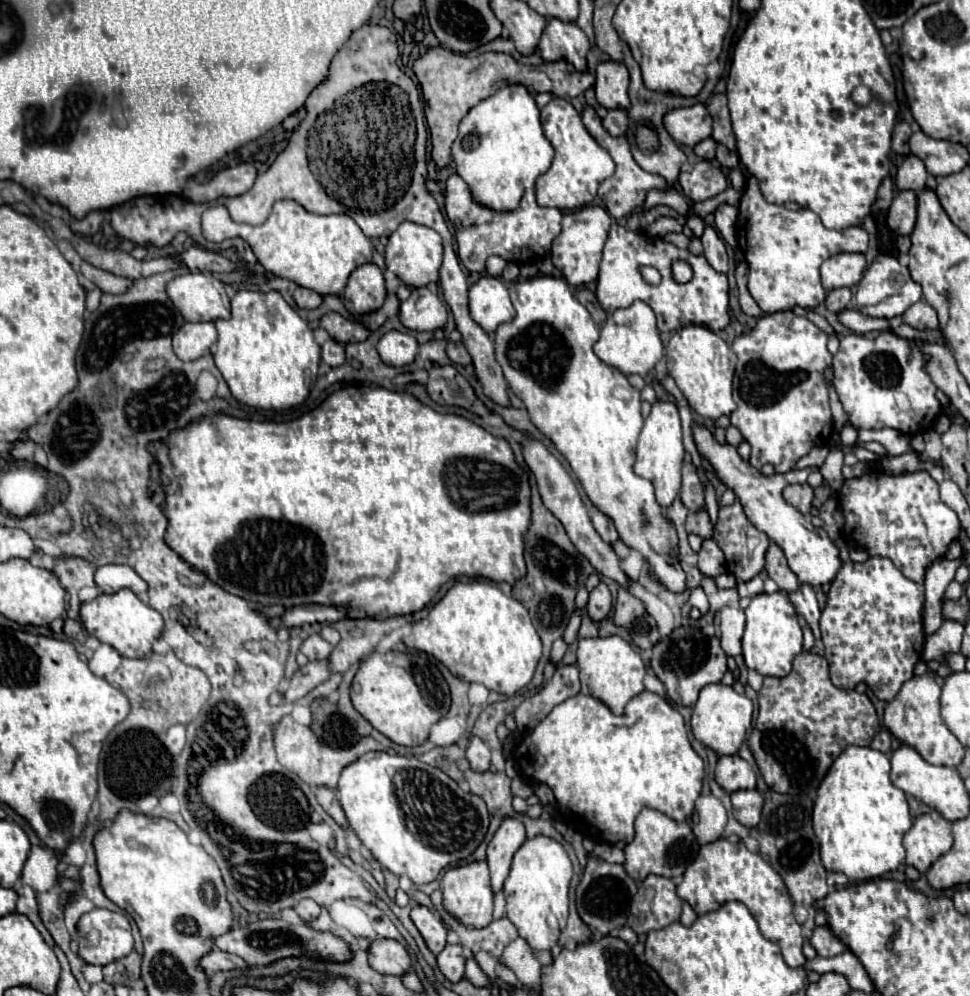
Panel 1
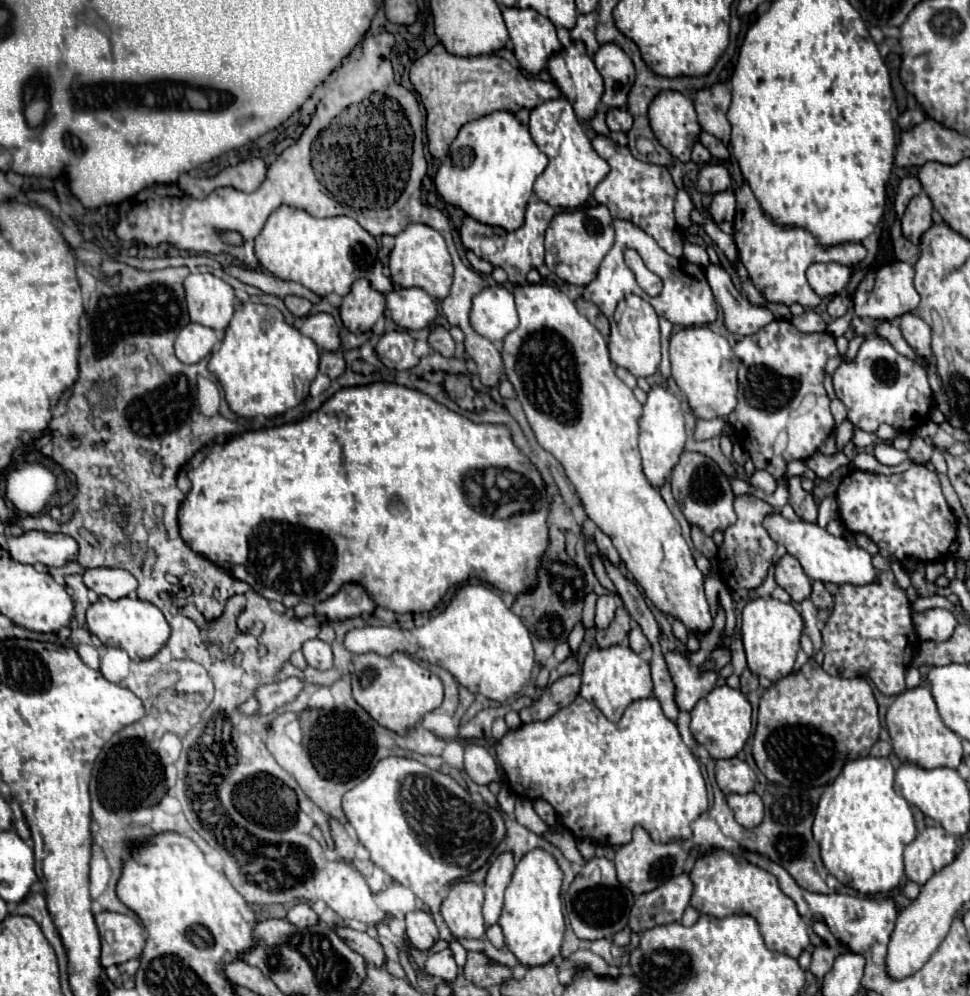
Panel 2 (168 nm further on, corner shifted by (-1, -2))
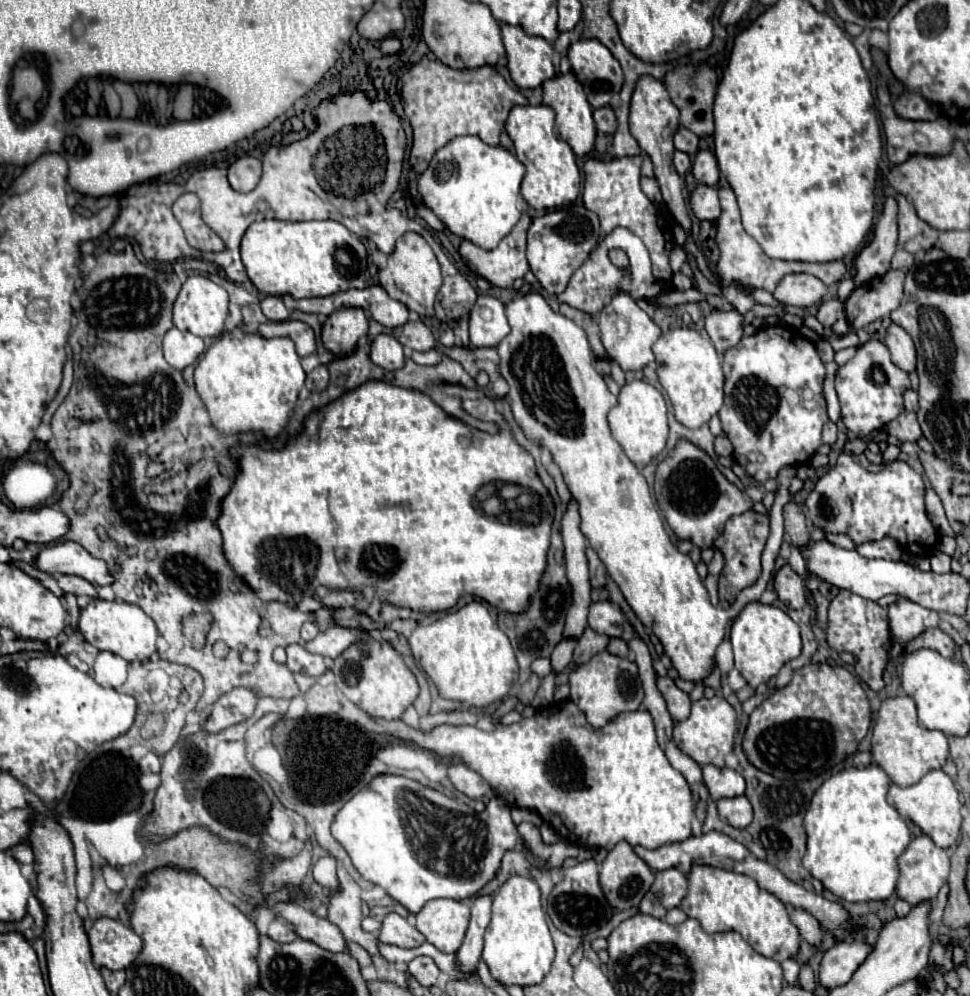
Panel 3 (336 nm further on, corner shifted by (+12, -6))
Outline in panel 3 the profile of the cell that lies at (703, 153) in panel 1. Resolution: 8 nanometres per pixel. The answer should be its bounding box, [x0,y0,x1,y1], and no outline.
[673,151,691,175]

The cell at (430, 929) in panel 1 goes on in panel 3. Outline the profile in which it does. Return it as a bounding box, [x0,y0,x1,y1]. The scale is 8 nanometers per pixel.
[379,913,425,949]

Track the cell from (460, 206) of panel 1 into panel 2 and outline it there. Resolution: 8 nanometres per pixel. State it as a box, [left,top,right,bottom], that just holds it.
[460,199,554,285]

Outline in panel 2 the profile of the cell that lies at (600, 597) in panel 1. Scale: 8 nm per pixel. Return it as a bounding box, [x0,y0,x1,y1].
[594,595,618,629]

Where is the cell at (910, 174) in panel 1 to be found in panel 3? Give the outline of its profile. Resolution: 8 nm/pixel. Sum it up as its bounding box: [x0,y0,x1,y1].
[855,197,897,283]

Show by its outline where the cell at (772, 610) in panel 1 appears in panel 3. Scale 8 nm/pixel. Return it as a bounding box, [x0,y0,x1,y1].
[731,601,803,689]

